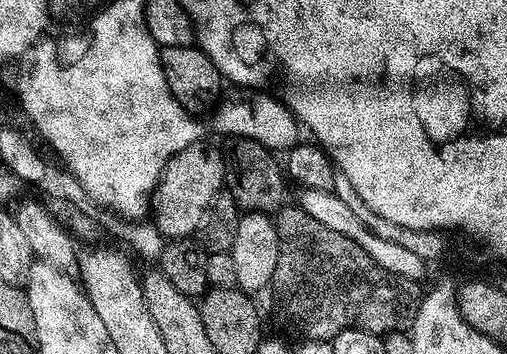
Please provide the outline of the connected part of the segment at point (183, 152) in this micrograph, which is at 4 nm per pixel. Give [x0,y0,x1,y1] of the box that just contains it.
[150,139,226,239]

